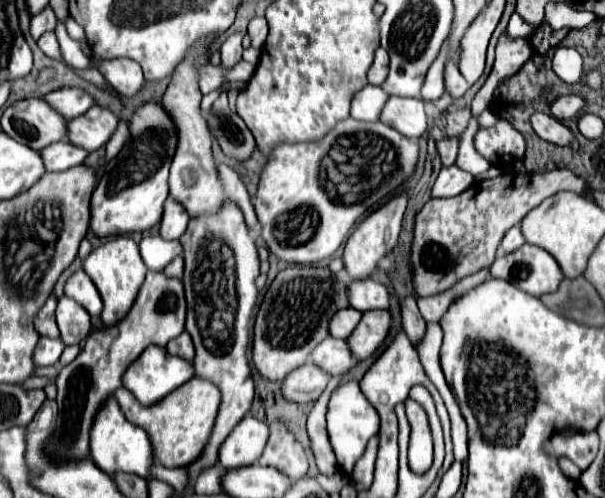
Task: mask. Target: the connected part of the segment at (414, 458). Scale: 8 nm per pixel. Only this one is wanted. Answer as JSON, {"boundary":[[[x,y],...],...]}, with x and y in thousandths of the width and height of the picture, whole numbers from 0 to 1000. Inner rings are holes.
{"boundary":[[[679,801],[669,807],[671,833],[679,853],[674,926],[684,950],[701,950],[714,934],[714,873],[707,839],[691,809]]]}

